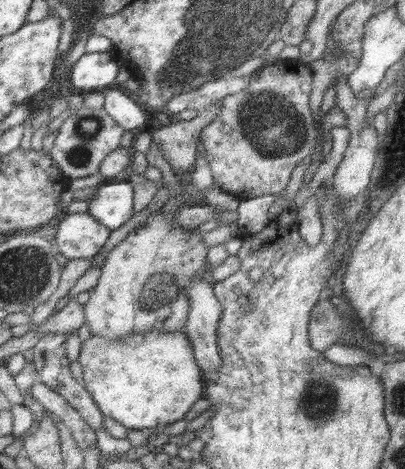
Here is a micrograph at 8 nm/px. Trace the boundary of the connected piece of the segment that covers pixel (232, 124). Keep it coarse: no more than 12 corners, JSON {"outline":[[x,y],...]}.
{"outline":[[278,60],[200,132],[213,181],[284,193],[313,153],[314,73]]}

